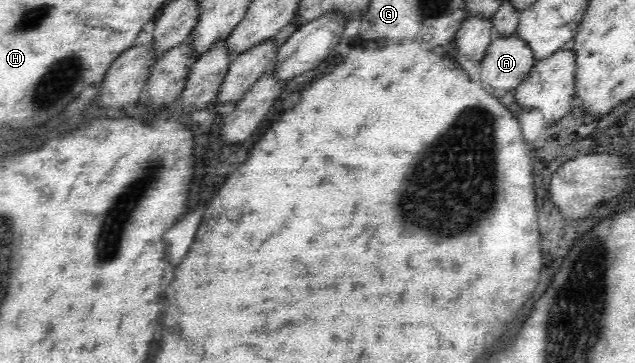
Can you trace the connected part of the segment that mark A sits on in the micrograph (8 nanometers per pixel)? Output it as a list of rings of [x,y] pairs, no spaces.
[[[518,34],[502,37],[493,37],[493,41],[488,45],[486,56],[481,60],[482,82],[488,84],[494,90],[517,89],[517,86],[527,77],[530,69],[536,64],[534,53],[525,42],[518,38]]]

